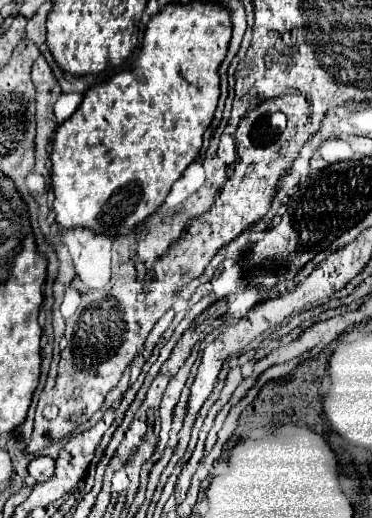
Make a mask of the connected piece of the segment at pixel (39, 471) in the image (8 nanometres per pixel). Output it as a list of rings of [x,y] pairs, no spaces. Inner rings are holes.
[[[39,456],[39,458],[35,458],[35,460],[29,462],[27,470],[29,470],[29,474],[31,474],[37,482],[45,482],[45,480],[49,480],[49,478],[53,476],[53,472],[55,472],[55,460],[49,458],[49,456]]]

